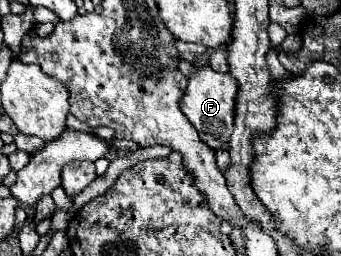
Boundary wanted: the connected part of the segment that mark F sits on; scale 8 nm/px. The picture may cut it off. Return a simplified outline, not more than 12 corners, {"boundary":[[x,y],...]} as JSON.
{"boundary":[[200,67],[182,111],[212,149],[228,149],[238,83]]}

